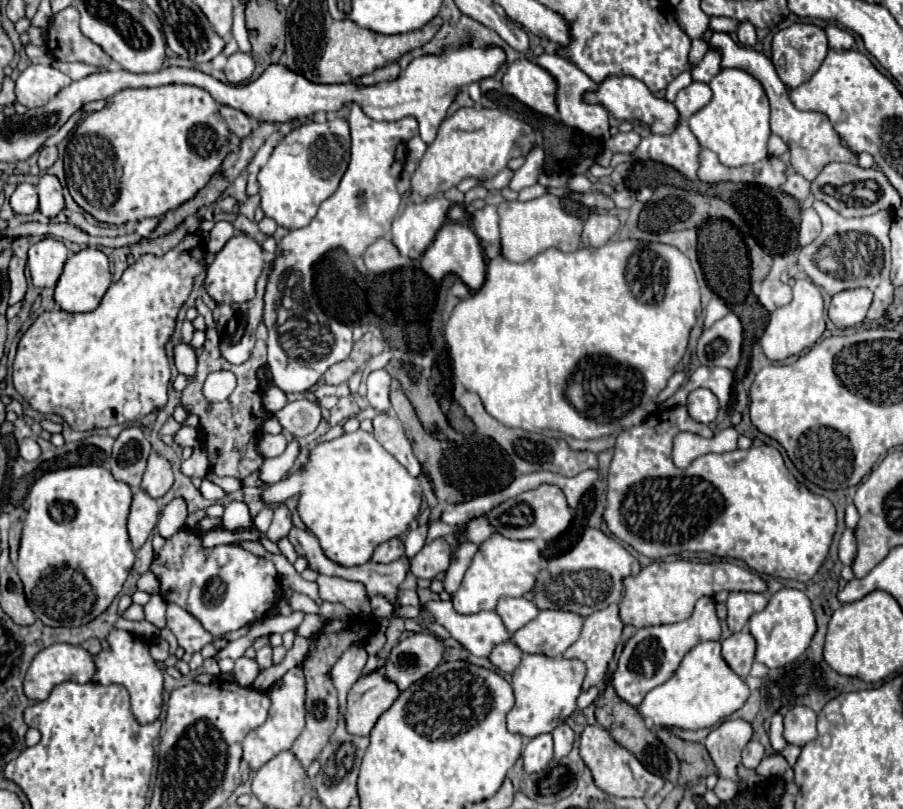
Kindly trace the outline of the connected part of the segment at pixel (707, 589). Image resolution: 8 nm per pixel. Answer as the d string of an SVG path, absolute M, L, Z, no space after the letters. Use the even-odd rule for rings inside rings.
M686 560L652 562L650 566L642 568L636 578L634 576L626 578L624 586L626 592L620 602L620 618L624 624L632 624L634 628L682 622L692 614L698 598L714 596L720 590L728 590L728 592L744 590L744 592L768 594L768 586L758 574L730 562L712 562L712 564L686 562ZM718 574L724 574L724 578L720 580Z

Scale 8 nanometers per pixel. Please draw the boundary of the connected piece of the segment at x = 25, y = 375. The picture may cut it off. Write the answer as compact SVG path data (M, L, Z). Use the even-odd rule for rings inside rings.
M186 234L186 238L176 244L174 248L170 248L164 256L154 256L154 254L144 254L140 256L138 262L130 264L122 278L118 282L114 282L108 292L104 294L100 306L92 312L86 312L86 314L70 314L70 312L64 312L64 310L50 310L50 312L42 312L32 324L30 328L22 334L20 342L18 342L18 352L16 352L16 358L14 358L14 388L16 392L38 412L42 414L58 414L62 416L74 430L92 430L92 428L108 428L108 426L114 426L114 424L122 424L122 422L134 422L146 414L150 414L152 410L158 410L166 404L166 392L168 392L168 384L170 384L170 362L168 362L168 356L166 356L166 344L170 342L172 334L174 334L174 328L176 328L176 318L178 318L178 312L180 308L186 304L192 288L194 288L194 282L196 278L200 276L200 272L204 270L204 260L206 256L206 246L204 246L204 238L198 236L198 234Z

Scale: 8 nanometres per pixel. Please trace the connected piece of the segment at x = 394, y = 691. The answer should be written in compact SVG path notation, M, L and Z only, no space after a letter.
M380 672L358 678L346 700L346 730L356 736L368 736L380 714L398 698L398 688Z

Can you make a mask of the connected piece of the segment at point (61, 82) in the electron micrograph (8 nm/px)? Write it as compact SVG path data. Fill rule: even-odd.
M30 64L16 80L16 100L26 108L38 108L50 102L72 80L52 66Z

